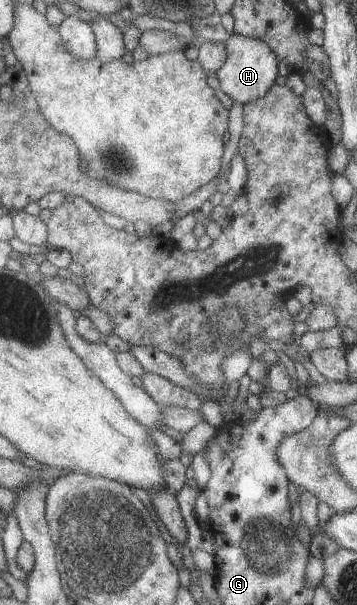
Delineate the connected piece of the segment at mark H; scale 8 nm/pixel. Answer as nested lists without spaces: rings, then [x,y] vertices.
[[[233,33],[225,45],[228,51],[227,61],[216,71],[216,77],[220,81],[221,91],[229,95],[232,101],[245,105],[263,97],[273,84],[280,82],[278,59],[267,43]]]

